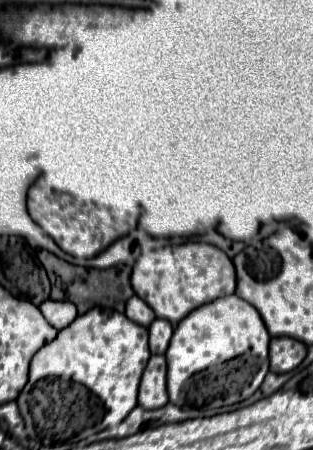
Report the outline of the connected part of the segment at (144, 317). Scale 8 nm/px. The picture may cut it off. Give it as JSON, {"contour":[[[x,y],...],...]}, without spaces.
{"contour":[[[132,296],[128,300],[128,304],[126,304],[126,316],[130,320],[134,320],[136,324],[140,324],[140,326],[150,326],[150,322],[156,318],[154,310],[142,298],[138,298],[138,296]]]}

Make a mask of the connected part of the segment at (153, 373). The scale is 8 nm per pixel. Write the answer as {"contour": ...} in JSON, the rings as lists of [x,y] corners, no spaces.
{"contour":[[[152,356],[148,360],[148,366],[142,374],[140,392],[138,392],[138,406],[144,410],[156,410],[168,404],[168,392],[166,392],[166,358],[164,356]]]}

